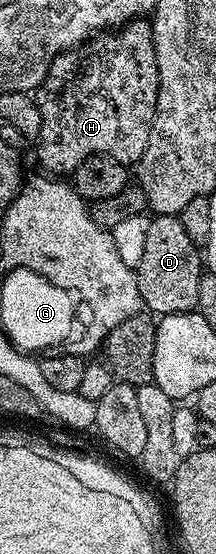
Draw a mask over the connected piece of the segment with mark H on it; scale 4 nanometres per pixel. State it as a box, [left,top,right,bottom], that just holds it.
[34,18,159,174]

